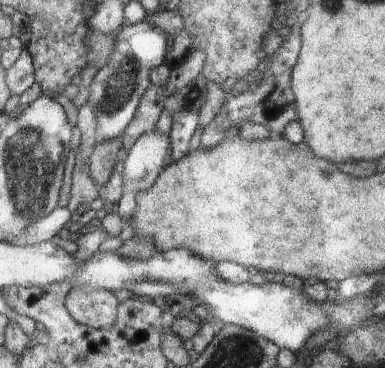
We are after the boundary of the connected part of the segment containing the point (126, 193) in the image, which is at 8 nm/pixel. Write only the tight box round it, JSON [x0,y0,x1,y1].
[118,131,172,224]

